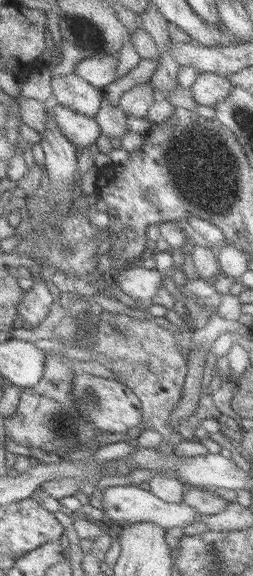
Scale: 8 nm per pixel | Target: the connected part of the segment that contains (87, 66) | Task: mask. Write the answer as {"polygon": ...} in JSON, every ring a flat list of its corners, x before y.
{"polygon":[[115,55,82,58,74,65,72,74,85,80,93,88,102,90,113,81,116,65]]}

